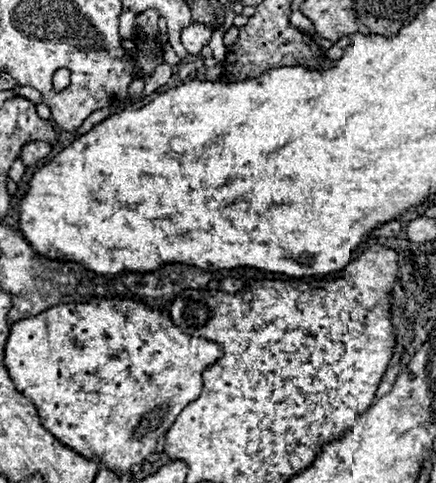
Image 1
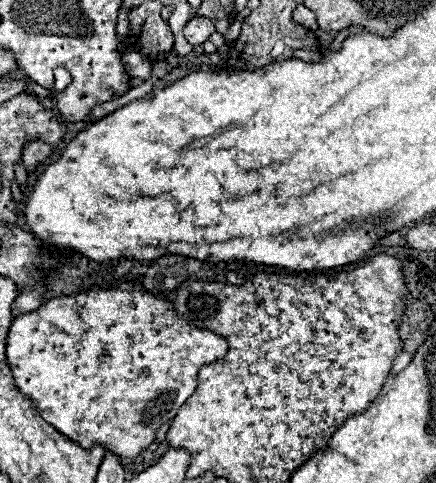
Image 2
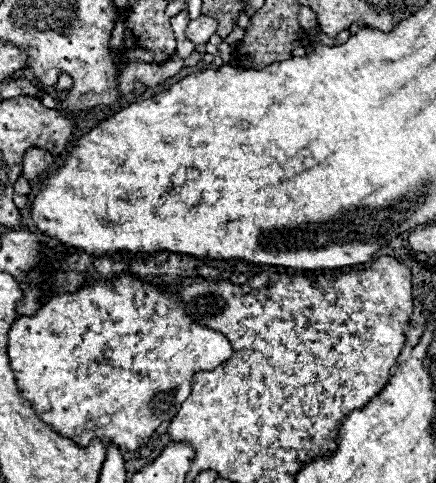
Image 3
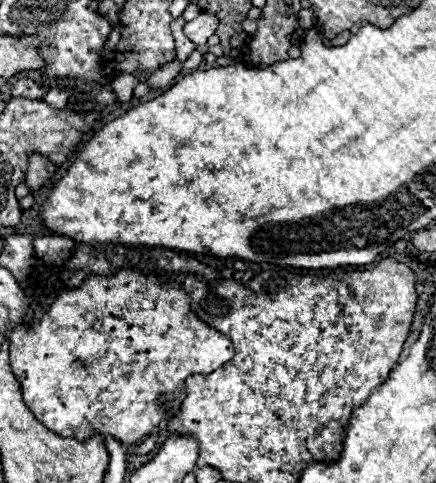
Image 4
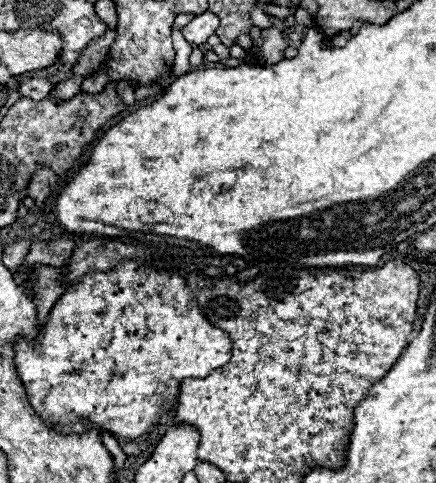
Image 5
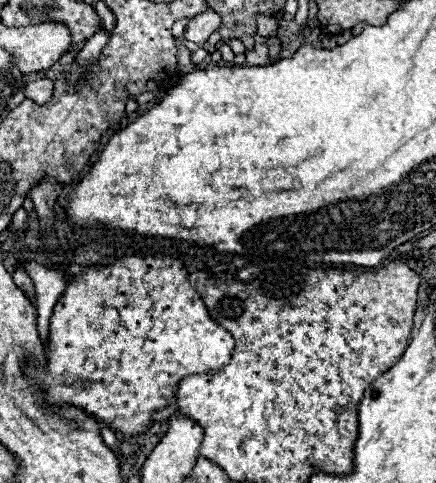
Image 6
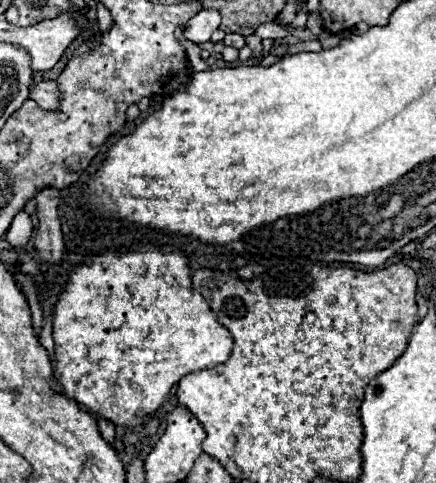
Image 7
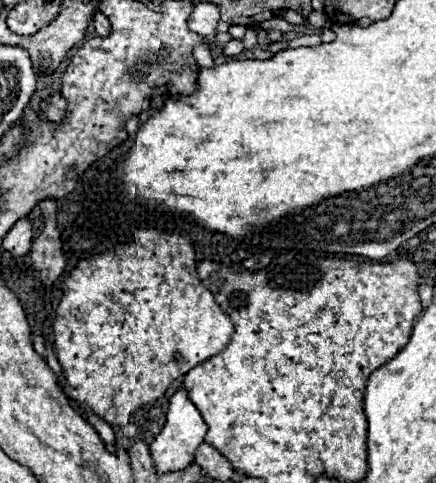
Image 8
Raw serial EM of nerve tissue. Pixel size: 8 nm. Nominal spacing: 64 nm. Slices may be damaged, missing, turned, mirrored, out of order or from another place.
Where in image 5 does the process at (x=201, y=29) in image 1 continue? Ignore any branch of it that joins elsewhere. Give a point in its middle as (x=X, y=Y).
(x=201, y=27)

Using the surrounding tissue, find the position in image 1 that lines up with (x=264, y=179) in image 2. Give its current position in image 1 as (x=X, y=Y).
(x=263, y=185)

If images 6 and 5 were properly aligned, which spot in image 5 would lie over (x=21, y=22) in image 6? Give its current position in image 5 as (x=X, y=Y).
(x=21, y=22)

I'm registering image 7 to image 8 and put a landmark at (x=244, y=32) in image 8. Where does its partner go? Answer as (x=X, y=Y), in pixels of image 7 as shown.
(x=243, y=39)

